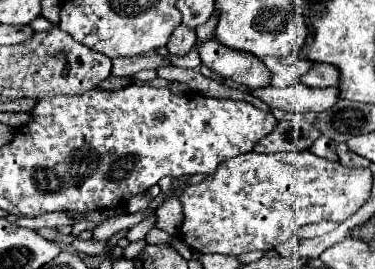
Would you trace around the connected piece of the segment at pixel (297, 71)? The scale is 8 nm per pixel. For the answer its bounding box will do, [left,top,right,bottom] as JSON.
[263,57,315,87]

